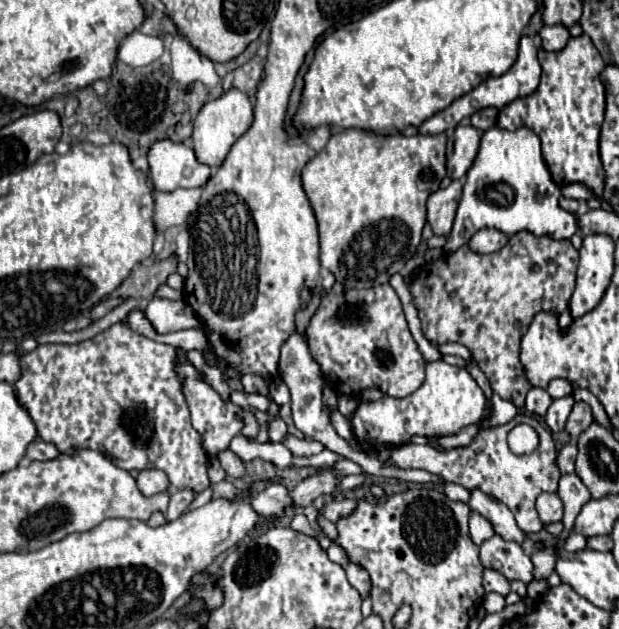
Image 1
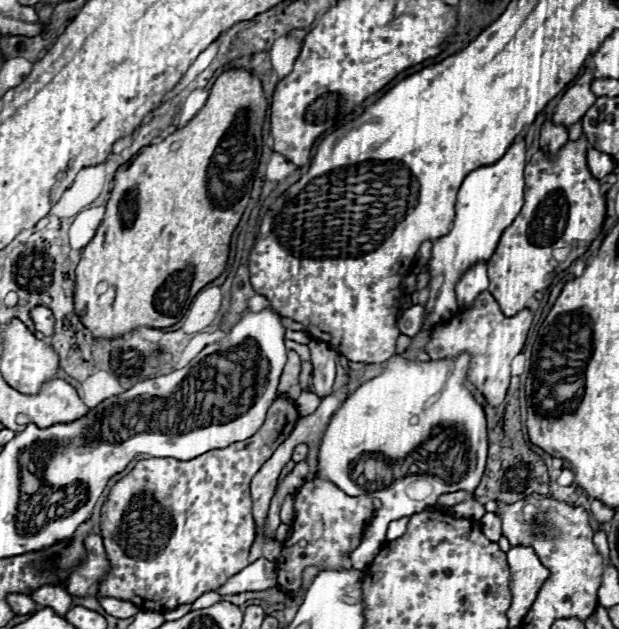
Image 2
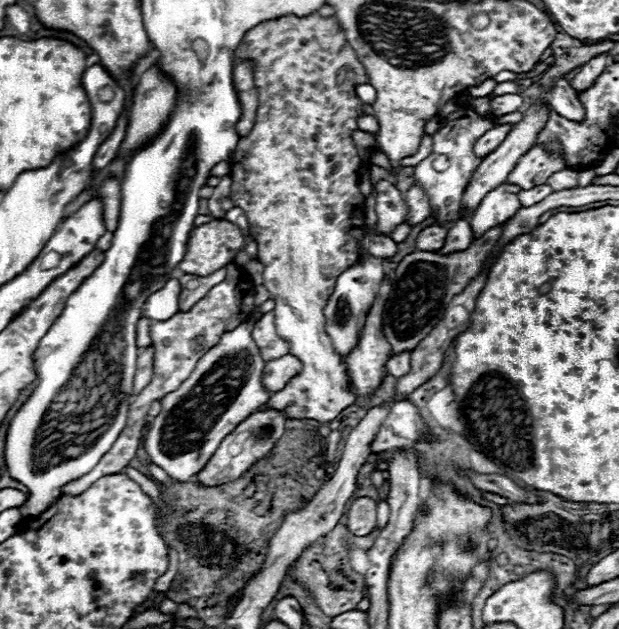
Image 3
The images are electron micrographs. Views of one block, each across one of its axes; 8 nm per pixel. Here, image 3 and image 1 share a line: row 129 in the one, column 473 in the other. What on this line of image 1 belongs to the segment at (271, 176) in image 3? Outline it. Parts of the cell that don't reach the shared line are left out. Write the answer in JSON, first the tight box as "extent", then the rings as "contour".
{"extent":[410,230,578,408],"contour":[[[522,230],[510,236],[506,246],[498,252],[476,254],[468,246],[462,246],[450,254],[450,266],[448,254],[438,258],[436,262],[428,262],[412,280],[410,292],[422,320],[424,336],[432,344],[464,344],[472,352],[472,358],[478,362],[480,370],[486,374],[492,390],[502,400],[510,400],[512,404],[516,404],[516,408],[524,408],[524,400],[532,384],[528,382],[524,366],[520,362],[520,340],[538,312],[550,312],[560,316],[568,310],[568,302],[576,282],[576,268],[578,250],[574,250],[570,240],[560,242],[550,236],[534,236],[532,232]]]}

